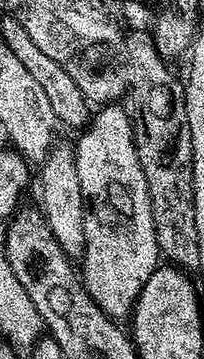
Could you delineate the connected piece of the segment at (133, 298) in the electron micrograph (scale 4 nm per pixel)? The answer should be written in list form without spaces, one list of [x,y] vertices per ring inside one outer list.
[[[106,103],[104,106],[98,107],[92,113],[91,119],[85,125],[81,136],[75,140],[75,151],[77,154],[77,169],[79,170],[79,186],[83,190],[83,198],[85,199],[85,255],[83,263],[85,263],[85,272],[83,268],[83,283],[89,291],[89,297],[104,310],[107,315],[113,317],[114,320],[121,322],[132,313],[133,306],[136,304],[139,294],[143,290],[143,286],[147,282],[147,278],[151,278],[153,269],[159,264],[159,249],[157,247],[157,235],[155,234],[155,226],[153,225],[153,215],[151,214],[151,202],[147,198],[145,190],[145,175],[143,174],[143,166],[139,162],[139,154],[137,153],[137,143],[133,141],[133,121],[130,113],[120,108],[121,104]]]

